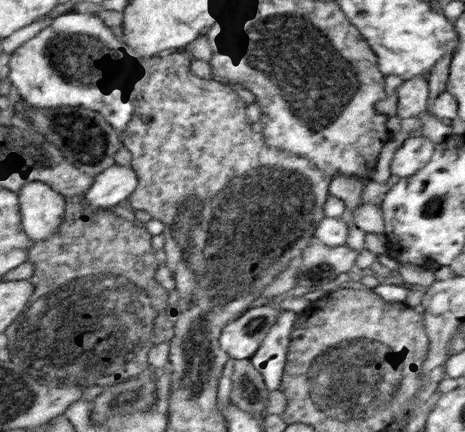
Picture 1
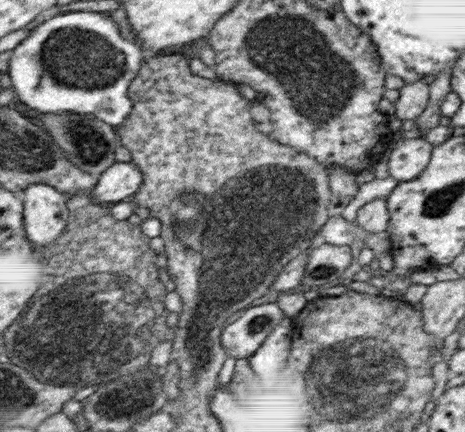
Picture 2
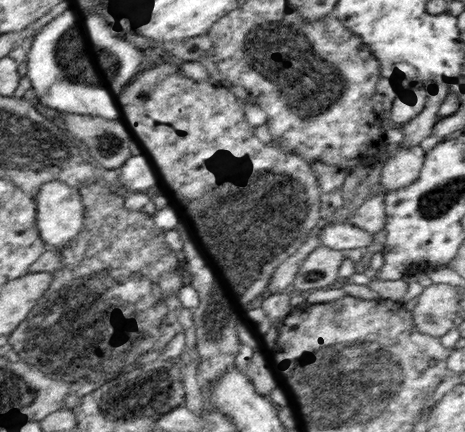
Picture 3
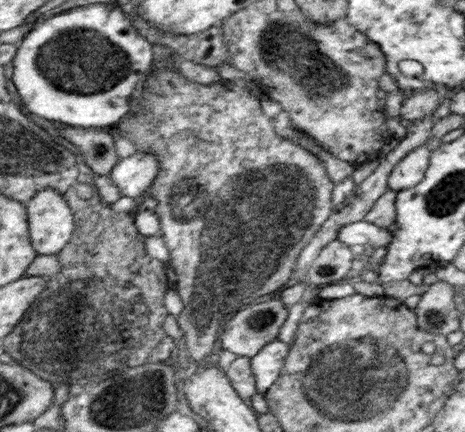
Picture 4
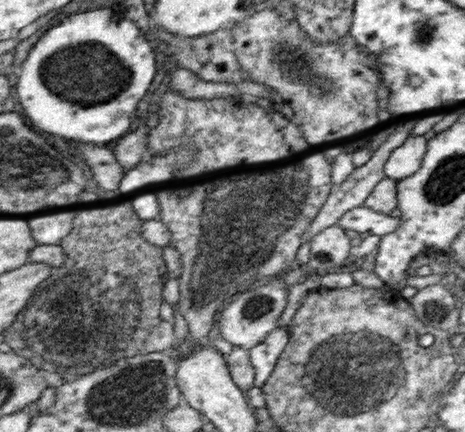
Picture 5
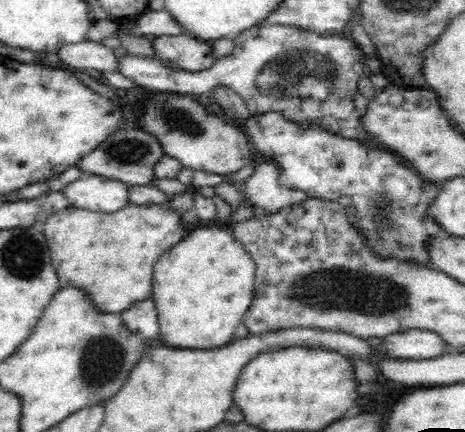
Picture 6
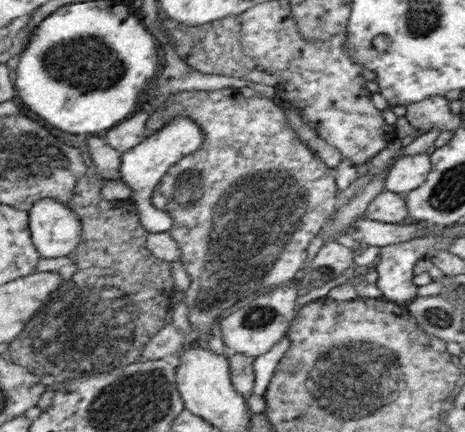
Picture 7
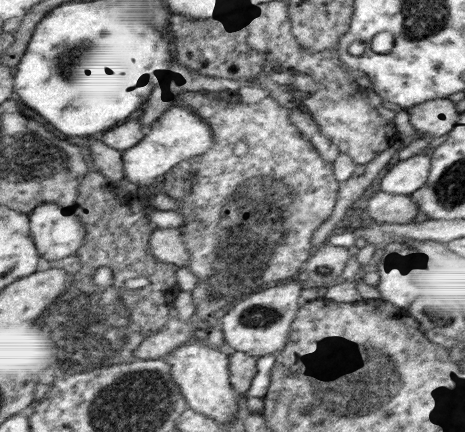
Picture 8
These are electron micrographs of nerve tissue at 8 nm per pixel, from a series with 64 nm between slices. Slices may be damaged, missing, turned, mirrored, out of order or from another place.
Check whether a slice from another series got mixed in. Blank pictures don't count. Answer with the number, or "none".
6

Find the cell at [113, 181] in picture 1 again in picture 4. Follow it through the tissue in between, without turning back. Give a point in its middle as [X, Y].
[135, 174]

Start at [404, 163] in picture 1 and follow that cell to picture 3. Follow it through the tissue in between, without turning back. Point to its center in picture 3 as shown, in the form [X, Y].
[402, 166]

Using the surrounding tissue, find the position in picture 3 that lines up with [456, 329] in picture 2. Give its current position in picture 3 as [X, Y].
[452, 331]

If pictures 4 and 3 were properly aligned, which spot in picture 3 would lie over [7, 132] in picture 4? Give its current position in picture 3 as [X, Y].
[19, 127]

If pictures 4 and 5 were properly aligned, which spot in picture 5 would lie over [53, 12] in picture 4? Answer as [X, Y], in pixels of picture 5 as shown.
[55, 22]

